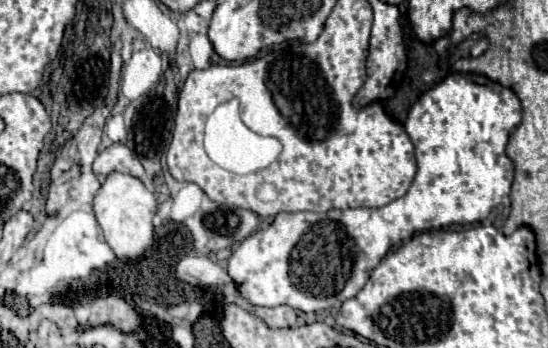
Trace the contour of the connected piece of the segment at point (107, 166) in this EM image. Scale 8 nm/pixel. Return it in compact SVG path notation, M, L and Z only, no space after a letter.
M112 143L94 161L94 173L98 177L104 179L114 171L130 173L138 179L144 177L144 167L140 165L140 161L132 155L132 151L124 143Z

